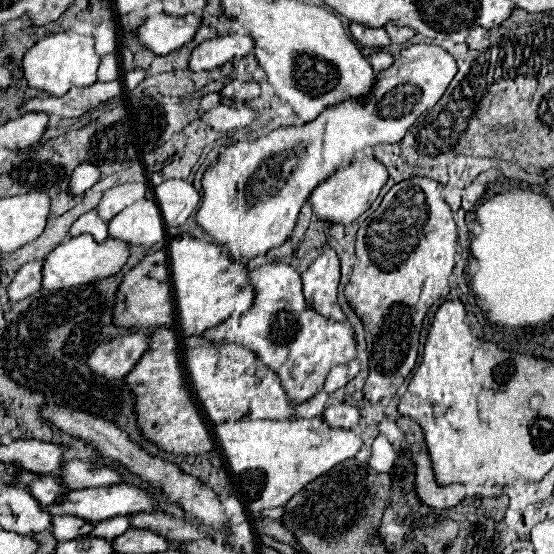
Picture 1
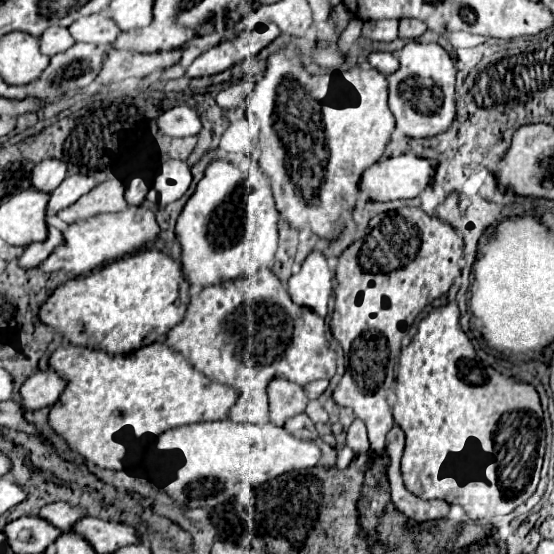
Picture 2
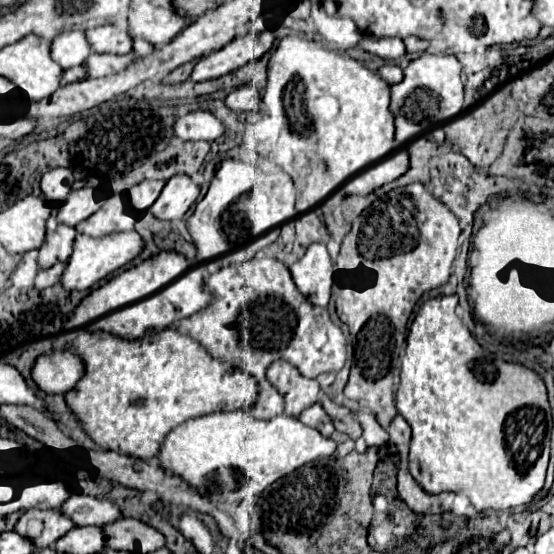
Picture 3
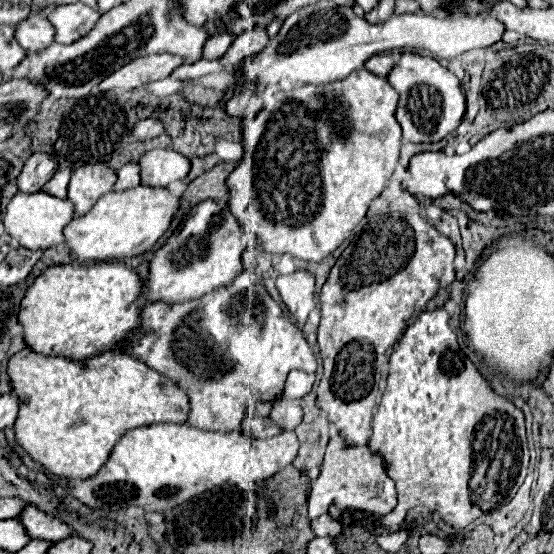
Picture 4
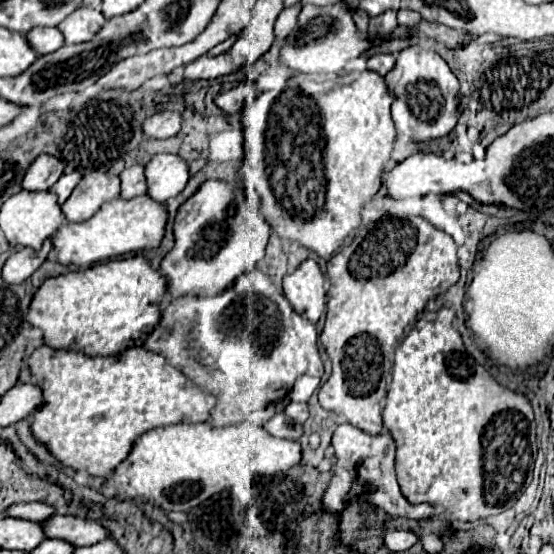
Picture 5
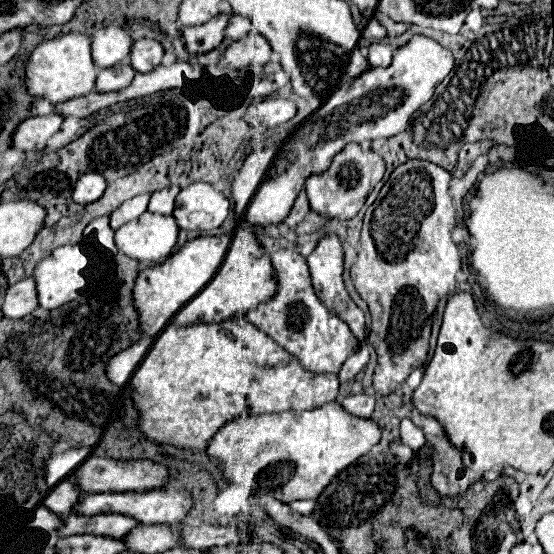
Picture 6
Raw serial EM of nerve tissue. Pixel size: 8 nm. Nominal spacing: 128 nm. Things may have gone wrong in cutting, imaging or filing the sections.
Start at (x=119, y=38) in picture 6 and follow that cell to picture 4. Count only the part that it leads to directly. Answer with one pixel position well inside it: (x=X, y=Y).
(x=34, y=35)

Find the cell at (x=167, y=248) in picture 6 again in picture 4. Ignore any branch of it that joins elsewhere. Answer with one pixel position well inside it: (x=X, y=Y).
(x=88, y=183)

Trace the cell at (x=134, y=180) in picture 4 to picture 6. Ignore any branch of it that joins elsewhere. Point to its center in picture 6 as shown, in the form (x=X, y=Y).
(x=162, y=203)

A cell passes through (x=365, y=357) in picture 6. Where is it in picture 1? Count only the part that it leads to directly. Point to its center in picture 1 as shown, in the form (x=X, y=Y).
(x=336, y=379)

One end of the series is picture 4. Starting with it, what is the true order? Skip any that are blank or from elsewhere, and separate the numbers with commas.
4, 5, 2, 3, 1, 6

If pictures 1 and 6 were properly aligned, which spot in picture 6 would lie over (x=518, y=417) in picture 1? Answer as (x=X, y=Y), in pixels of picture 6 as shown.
(x=521, y=413)

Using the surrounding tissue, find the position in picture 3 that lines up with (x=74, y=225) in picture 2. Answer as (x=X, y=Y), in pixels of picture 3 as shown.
(x=78, y=233)

